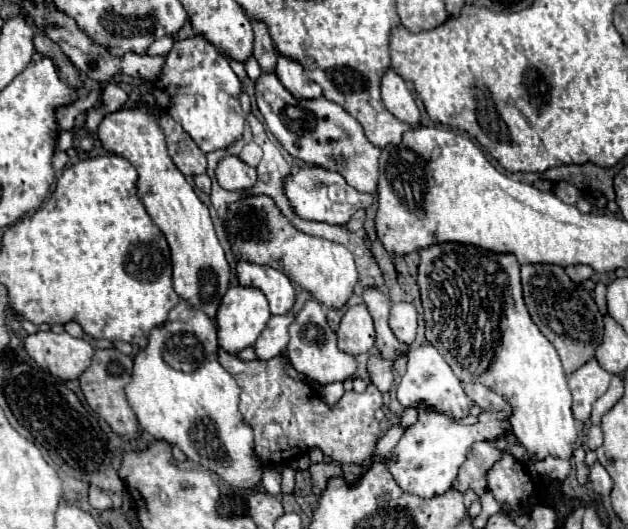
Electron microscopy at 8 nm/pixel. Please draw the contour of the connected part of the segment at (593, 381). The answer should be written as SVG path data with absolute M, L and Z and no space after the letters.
M589 360L577 372L569 376L569 388L573 394L573 414L577 420L587 422L593 402L605 394L611 382L611 374L597 362Z

